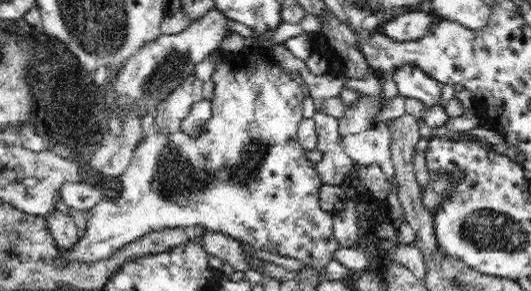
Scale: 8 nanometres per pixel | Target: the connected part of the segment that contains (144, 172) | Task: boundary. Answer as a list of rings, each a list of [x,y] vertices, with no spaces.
[[[251,38],[251,42],[254,45],[261,46],[260,48],[262,49],[255,49],[253,46],[253,48],[249,49],[243,48],[238,53],[227,51],[225,55],[221,56],[222,61],[212,76],[212,80],[214,81],[214,97],[212,98],[213,116],[205,123],[204,128],[199,133],[184,134],[180,130],[180,132],[170,136],[161,136],[161,134],[158,134],[158,131],[150,130],[149,134],[141,138],[139,144],[132,152],[132,160],[129,162],[128,170],[120,176],[120,194],[116,198],[102,199],[98,204],[94,205],[94,208],[87,211],[86,230],[83,234],[80,234],[80,238],[78,238],[78,242],[76,242],[74,248],[60,250],[60,253],[63,254],[63,257],[59,261],[60,266],[64,266],[64,262],[72,261],[95,263],[96,261],[107,259],[111,254],[124,248],[127,244],[144,237],[144,234],[167,229],[186,229],[191,231],[198,224],[205,230],[229,235],[239,242],[252,246],[252,248],[266,250],[266,252],[276,252],[276,254],[288,256],[288,258],[297,258],[304,265],[314,267],[315,269],[322,269],[329,262],[332,262],[332,254],[341,247],[338,239],[334,237],[335,218],[334,216],[330,216],[328,212],[322,210],[322,206],[320,206],[320,186],[324,182],[314,167],[316,164],[306,158],[306,150],[298,144],[298,124],[304,118],[302,113],[302,100],[305,98],[303,87],[297,84],[291,78],[291,75],[287,73],[287,70],[276,62],[275,44],[269,49],[265,49],[257,39]]]

